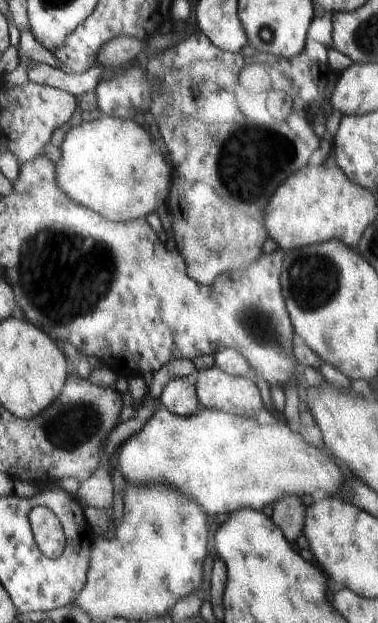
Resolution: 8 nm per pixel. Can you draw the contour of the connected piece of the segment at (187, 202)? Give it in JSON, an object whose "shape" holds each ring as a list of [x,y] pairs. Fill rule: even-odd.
{"shape":[[[197,31],[179,43],[150,55],[147,64],[147,73],[159,81],[159,89],[155,91],[150,106],[151,115],[155,117],[176,174],[167,203],[172,221],[170,236],[186,257],[189,275],[207,287],[223,273],[258,262],[263,243],[267,241],[265,207],[270,205],[274,193],[309,163],[311,155],[321,143],[321,137],[324,137],[325,123],[330,113],[326,83],[334,70],[329,65],[329,50],[325,46],[311,40],[302,54],[293,59],[261,55],[261,52],[251,51],[247,61],[243,52],[222,51],[209,37]],[[255,55],[259,55],[257,61],[263,59],[269,75],[283,75],[283,107],[289,109],[289,115],[277,123],[279,127],[275,127],[275,131],[269,127],[251,125],[235,103],[233,85],[237,81],[237,73],[243,65],[255,63]]]}

